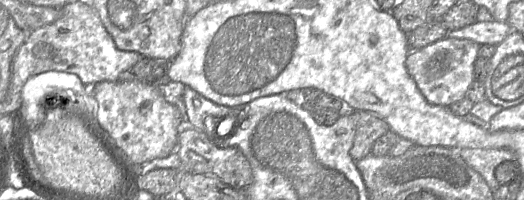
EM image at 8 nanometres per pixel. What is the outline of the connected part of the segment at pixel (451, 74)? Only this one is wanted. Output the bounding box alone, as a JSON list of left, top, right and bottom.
[405,38,480,107]

